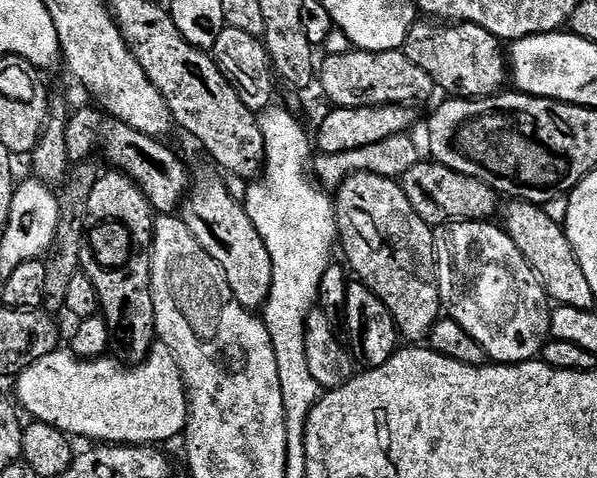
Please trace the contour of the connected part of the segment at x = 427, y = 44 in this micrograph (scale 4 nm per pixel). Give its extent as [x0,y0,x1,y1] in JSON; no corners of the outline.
[404,20,508,100]

